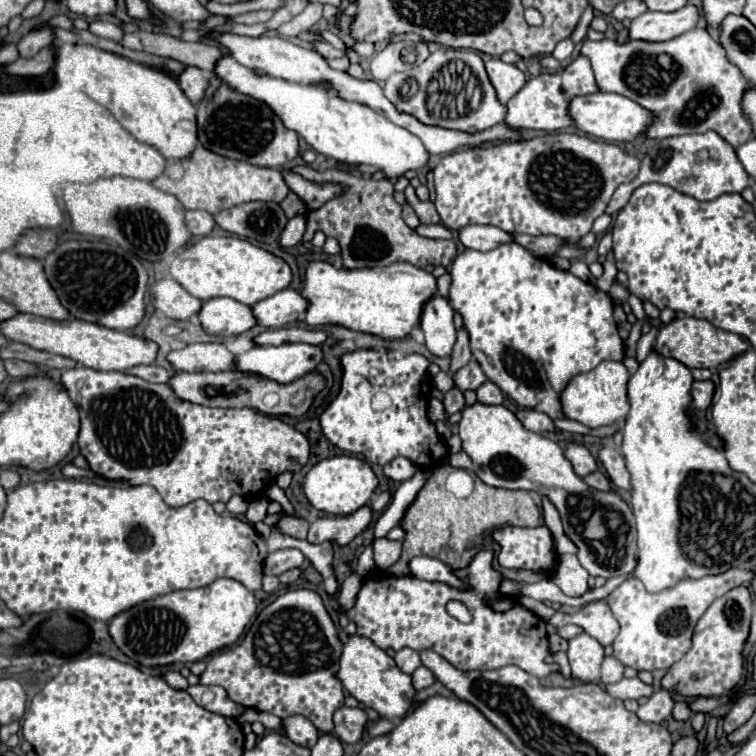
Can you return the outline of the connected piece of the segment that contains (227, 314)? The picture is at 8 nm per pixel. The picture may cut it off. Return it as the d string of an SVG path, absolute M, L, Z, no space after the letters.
M232 298L206 300L198 316L202 328L214 336L242 334L258 324L252 314L252 308Z

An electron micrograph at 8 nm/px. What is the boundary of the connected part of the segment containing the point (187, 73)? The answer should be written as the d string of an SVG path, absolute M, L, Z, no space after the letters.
M190 66L178 76L178 84L184 90L184 94L190 98L190 102L196 106L204 98L206 88L210 86L210 78L212 78L212 74Z

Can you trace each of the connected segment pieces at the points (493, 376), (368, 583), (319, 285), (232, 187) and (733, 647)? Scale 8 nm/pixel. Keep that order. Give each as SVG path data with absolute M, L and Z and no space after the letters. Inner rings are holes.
M512 242L490 252L464 250L450 266L450 306L462 314L470 336L470 348L490 382L502 388L518 406L548 414L552 420L564 418L560 394L566 384L582 372L596 368L602 360L622 360L624 342L614 322L612 298L576 278L568 270L554 268L548 260L532 256L524 246Z
M478 552L466 568L452 570L462 582L468 584L466 590L452 588L444 582L424 582L416 576L392 576L384 570L370 570L364 576L362 588L356 596L354 608L346 612L348 620L358 626L358 634L370 638L378 648L394 648L396 652L404 646L412 650L434 650L458 670L494 670L506 664L520 666L532 676L548 676L558 672L556 662L546 662L552 654L548 644L546 622L530 612L524 604L514 600L514 606L506 612L492 610L490 602L502 598L500 584L502 574L492 566L494 552ZM448 600L460 600L472 614L470 624L462 624L446 612Z
M312 262L306 270L302 290L302 296L310 302L306 312L306 322L310 326L336 324L348 330L374 334L384 340L408 338L410 332L420 326L424 304L436 294L436 278L410 262L396 262L386 268L364 270L344 270L334 268L328 262Z
M196 146L190 158L184 160L168 160L166 170L152 182L156 188L174 194L186 210L206 210L216 214L224 208L232 208L244 202L260 200L260 202L282 202L290 188L282 176L280 168L262 168L248 162L224 158L216 152L210 152L204 146Z
M746 586L732 588L724 596L716 598L696 624L692 648L666 672L666 676L662 678L662 686L686 698L700 694L706 698L728 694L744 676L744 658L740 650L744 648L744 638L748 638L750 616L752 596Z

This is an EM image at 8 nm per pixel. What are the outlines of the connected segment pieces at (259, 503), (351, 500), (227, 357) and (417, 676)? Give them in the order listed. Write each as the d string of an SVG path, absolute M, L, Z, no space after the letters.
M261 498L250 502L248 510L246 511L246 519L251 524L256 524L259 521L263 521L267 515L267 508L269 500Z
M334 456L320 460L316 466L312 466L312 470L304 478L302 488L316 510L346 516L370 502L374 490L378 488L378 478L366 460L358 456Z
M190 344L184 350L172 350L168 360L180 372L220 372L236 366L236 356L224 344Z
M420 666L420 668L412 674L412 682L414 682L414 688L416 688L416 690L422 690L422 688L434 684L434 680L436 680L434 674L432 674L428 668L424 668L424 666Z

